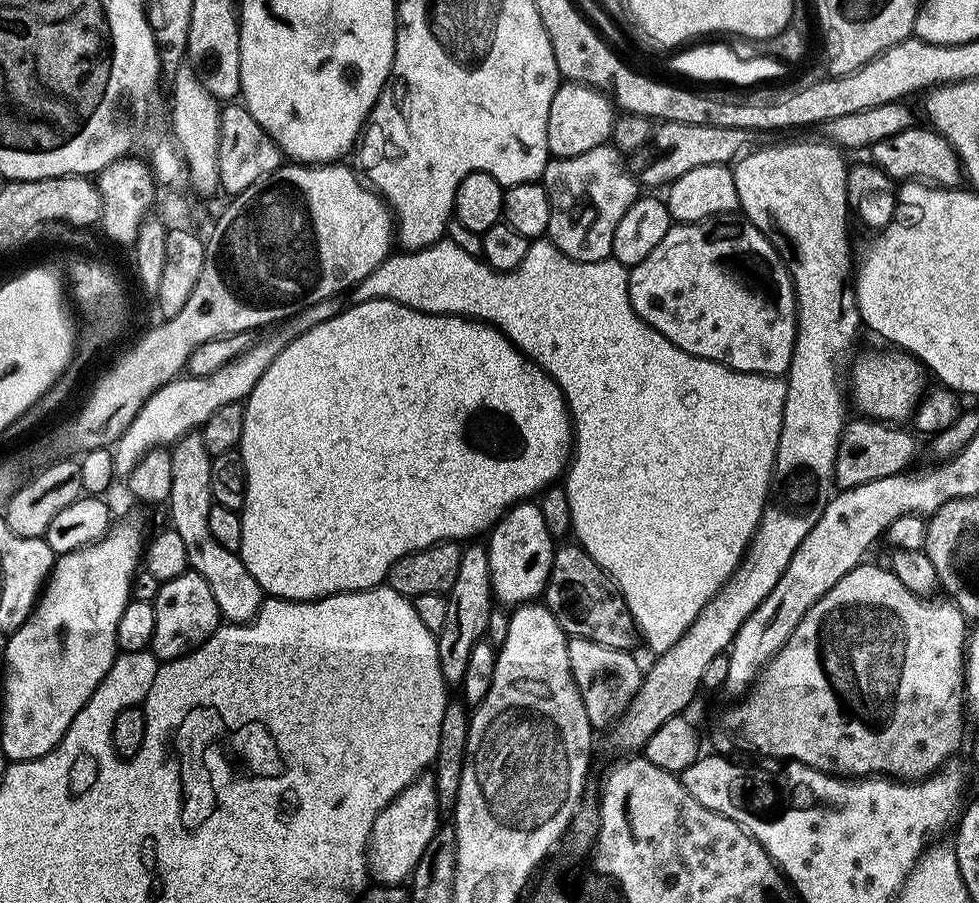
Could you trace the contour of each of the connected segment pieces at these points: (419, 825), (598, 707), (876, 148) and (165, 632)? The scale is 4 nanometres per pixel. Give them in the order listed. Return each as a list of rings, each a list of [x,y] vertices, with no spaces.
[[[417,778],[411,784],[406,785],[401,792],[397,792],[391,800],[377,813],[374,818],[374,826],[370,830],[368,839],[368,851],[366,859],[371,879],[380,886],[400,886],[408,875],[416,872],[418,862],[424,857],[424,852],[430,846],[430,842],[436,837],[437,828],[441,827],[441,805],[436,799],[436,786],[431,779]]]
[[[573,636],[568,642],[570,670],[578,690],[582,694],[582,706],[586,706],[586,714],[590,718],[593,729],[607,729],[620,719],[621,712],[628,707],[634,694],[640,689],[638,672],[636,676],[636,660],[628,650],[602,646],[598,642],[590,642],[581,636]]]
[[[913,126],[890,138],[882,138],[882,142],[874,142],[870,149],[871,163],[896,182],[920,181],[937,188],[957,187],[962,180],[962,169],[956,151],[939,132],[928,126],[923,127]]]
[[[191,570],[185,571],[182,576],[175,576],[173,580],[163,581],[157,588],[160,589],[156,592],[156,600],[154,599],[156,621],[150,651],[160,662],[179,660],[187,652],[194,651],[208,641],[217,628],[221,627],[218,602],[214,602],[214,594],[210,586],[206,586],[206,578]]]

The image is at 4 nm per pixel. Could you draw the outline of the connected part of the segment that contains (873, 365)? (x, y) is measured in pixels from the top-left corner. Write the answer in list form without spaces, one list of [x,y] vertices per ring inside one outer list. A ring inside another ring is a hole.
[[[888,350],[885,356],[868,356],[852,368],[850,400],[856,403],[861,417],[881,422],[904,422],[913,415],[916,405],[925,395],[924,376],[926,369],[920,361],[899,350]]]

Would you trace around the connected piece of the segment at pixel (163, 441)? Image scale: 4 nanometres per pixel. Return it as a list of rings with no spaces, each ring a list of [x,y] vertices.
[[[335,299],[323,300],[305,308],[302,312],[297,312],[281,327],[285,327],[281,332],[269,331],[267,333],[269,336],[265,340],[260,340],[257,344],[256,341],[249,343],[245,352],[240,353],[214,374],[203,378],[177,378],[152,393],[152,397],[145,404],[140,405],[138,414],[115,444],[116,476],[127,477],[147,452],[175,444],[183,436],[207,424],[208,419],[222,406],[247,401],[264,371],[271,366],[274,358],[278,358],[278,354],[288,345],[289,340],[296,339],[301,332],[306,332],[316,324],[326,322],[331,316],[335,316],[338,311],[336,303]]]

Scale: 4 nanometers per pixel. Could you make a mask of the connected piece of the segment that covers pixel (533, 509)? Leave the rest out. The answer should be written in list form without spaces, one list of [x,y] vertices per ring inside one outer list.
[[[539,503],[513,504],[495,524],[491,525],[491,532],[492,537],[486,540],[486,547],[493,597],[504,606],[519,606],[543,597],[544,587],[548,584],[552,569],[554,537],[546,530]]]

